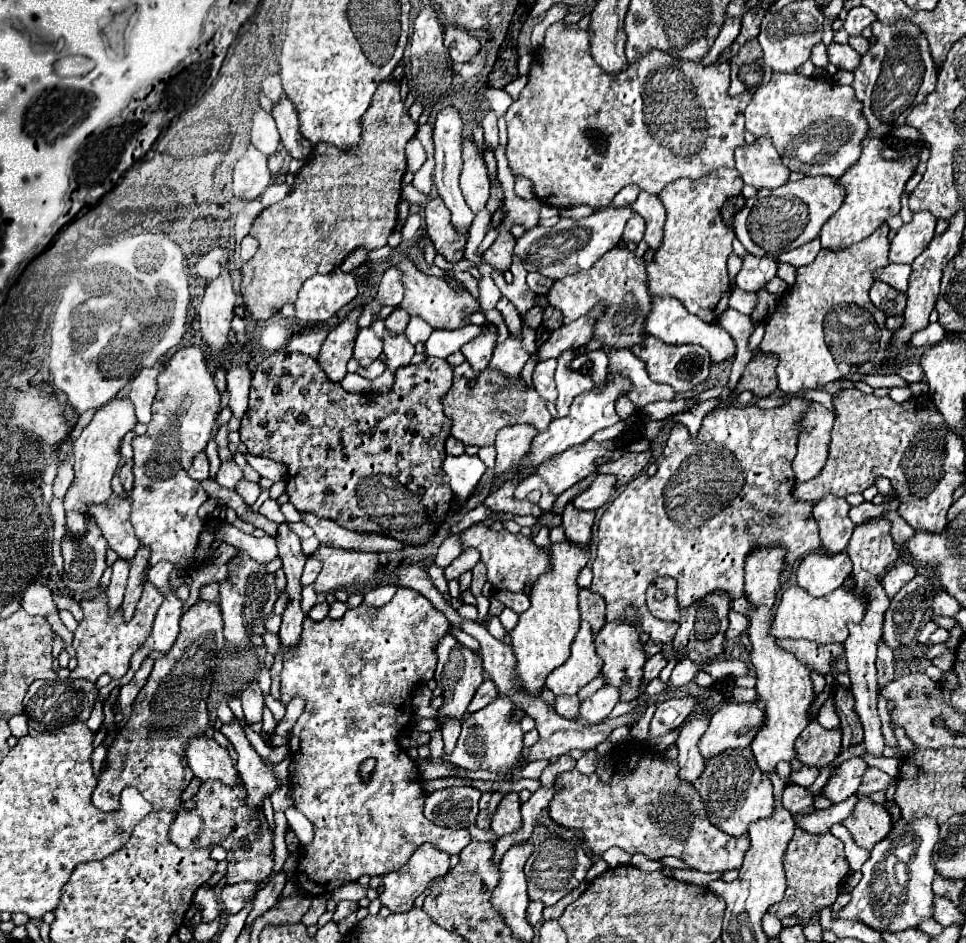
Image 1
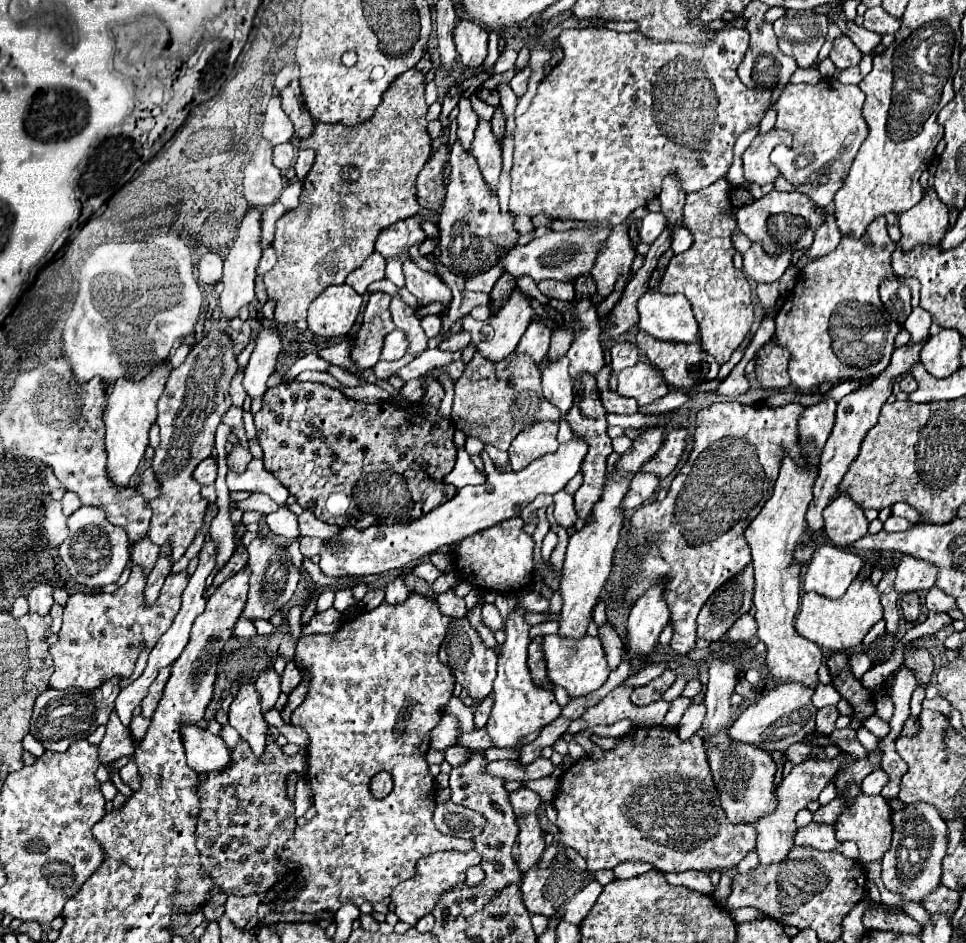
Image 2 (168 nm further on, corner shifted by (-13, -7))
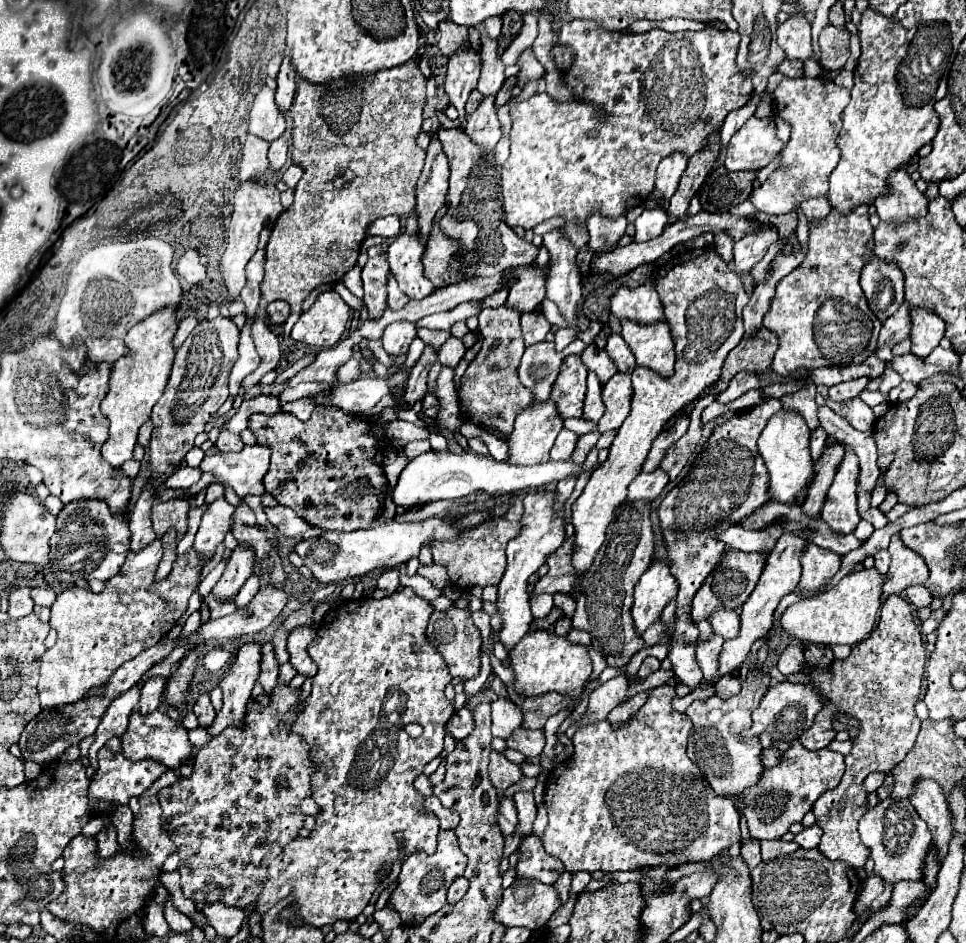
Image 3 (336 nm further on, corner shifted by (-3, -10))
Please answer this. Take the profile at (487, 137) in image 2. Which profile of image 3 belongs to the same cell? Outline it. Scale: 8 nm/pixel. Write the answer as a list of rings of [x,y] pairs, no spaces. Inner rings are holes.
[[[486,96],[484,102],[478,106],[478,110],[468,116],[464,132],[474,144],[478,144],[484,150],[484,154],[488,154],[496,146],[502,134],[494,110],[494,96]]]

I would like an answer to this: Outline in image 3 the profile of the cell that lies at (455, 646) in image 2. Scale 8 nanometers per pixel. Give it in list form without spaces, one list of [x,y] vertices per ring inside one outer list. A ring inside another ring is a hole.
[[[456,606],[448,608],[446,612],[434,612],[426,630],[426,636],[430,640],[430,644],[442,654],[452,678],[460,678],[460,680],[470,680],[476,678],[480,674],[480,646],[482,646],[482,638],[478,628],[472,622],[470,612],[466,610],[458,610]]]

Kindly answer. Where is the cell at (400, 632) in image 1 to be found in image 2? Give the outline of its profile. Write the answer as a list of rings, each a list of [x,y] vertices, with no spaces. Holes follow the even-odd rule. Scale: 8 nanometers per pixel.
[[[410,593],[408,599],[404,603],[398,603],[398,605],[390,605],[386,601],[382,601],[376,609],[372,611],[362,611],[362,613],[356,613],[352,617],[346,617],[342,621],[342,627],[336,631],[336,633],[330,633],[330,635],[310,635],[310,637],[302,637],[298,641],[298,647],[296,647],[296,665],[306,671],[308,675],[312,675],[310,679],[310,689],[308,689],[308,695],[304,699],[304,703],[292,713],[292,725],[298,725],[302,727],[308,737],[310,737],[310,745],[308,745],[308,757],[310,757],[310,765],[308,765],[308,771],[306,771],[306,779],[314,791],[314,807],[318,811],[318,815],[308,821],[304,827],[296,827],[294,831],[294,841],[290,843],[288,847],[288,853],[286,853],[286,859],[288,859],[288,865],[286,865],[286,873],[296,873],[304,879],[304,885],[300,887],[300,891],[288,899],[286,895],[280,895],[276,901],[270,903],[270,909],[272,913],[310,913],[310,915],[320,915],[320,913],[336,913],[344,903],[354,903],[354,905],[362,905],[364,901],[370,901],[370,903],[378,903],[382,899],[386,899],[390,895],[390,891],[406,881],[406,879],[412,879],[414,875],[414,867],[416,867],[416,861],[428,853],[438,853],[438,851],[472,851],[474,849],[474,843],[472,841],[466,841],[466,839],[458,839],[458,837],[450,837],[450,835],[444,835],[436,829],[434,821],[432,821],[432,815],[434,815],[434,777],[430,775],[428,771],[428,763],[426,763],[426,751],[430,747],[430,731],[440,723],[440,717],[444,713],[444,707],[448,705],[450,697],[452,697],[452,691],[454,691],[454,675],[452,675],[452,669],[444,663],[440,663],[438,659],[438,647],[440,643],[444,641],[446,637],[446,629],[448,629],[448,623],[450,623],[450,617],[442,615],[438,611],[438,605],[434,599],[428,599],[428,595],[416,595],[416,593]],[[380,771],[388,771],[394,779],[394,789],[388,797],[384,799],[374,799],[372,793],[370,793],[370,779],[380,773]]]

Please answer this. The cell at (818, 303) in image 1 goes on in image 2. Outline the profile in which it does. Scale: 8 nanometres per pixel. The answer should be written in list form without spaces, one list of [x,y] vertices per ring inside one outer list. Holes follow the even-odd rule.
[[[874,219],[860,239],[854,235],[844,235],[840,245],[828,255],[802,267],[796,287],[780,307],[776,323],[776,341],[790,351],[788,375],[800,393],[810,393],[816,385],[834,377],[876,377],[888,365],[894,351],[894,337],[900,331],[900,325],[890,319],[884,311],[884,305],[878,295],[878,285],[884,279],[894,279],[890,255],[894,251],[894,241],[888,237],[886,219]]]

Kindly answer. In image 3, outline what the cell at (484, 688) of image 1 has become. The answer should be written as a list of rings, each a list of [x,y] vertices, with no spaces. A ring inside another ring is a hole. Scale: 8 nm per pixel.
[[[462,708],[454,714],[454,718],[450,718],[450,722],[446,724],[446,730],[456,738],[456,740],[464,740],[472,730],[474,730],[474,716],[468,708]]]

